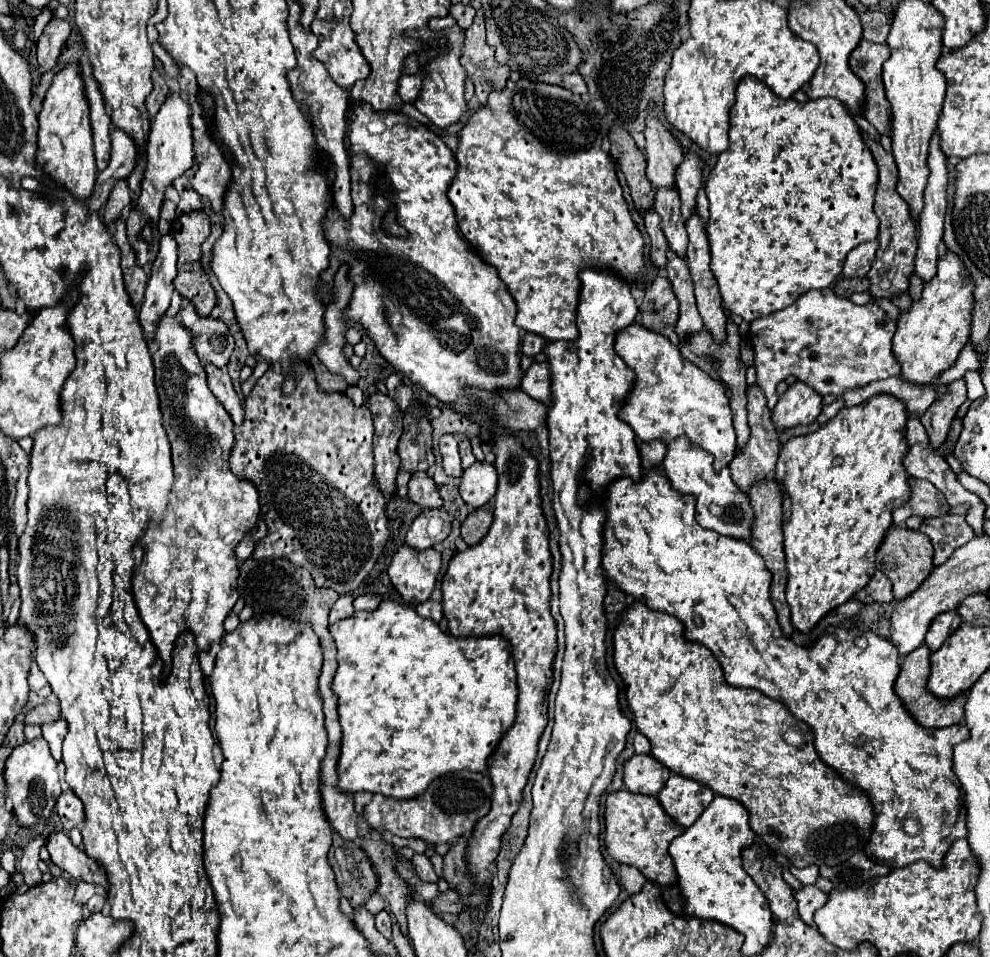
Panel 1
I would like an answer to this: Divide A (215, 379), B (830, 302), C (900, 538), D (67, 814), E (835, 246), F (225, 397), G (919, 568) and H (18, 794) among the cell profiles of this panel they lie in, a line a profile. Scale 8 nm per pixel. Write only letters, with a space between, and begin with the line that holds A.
A F
B
C G
D
E
H

